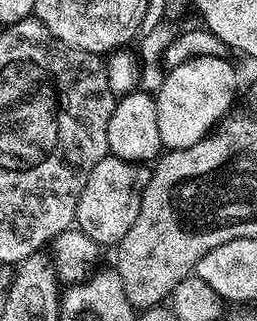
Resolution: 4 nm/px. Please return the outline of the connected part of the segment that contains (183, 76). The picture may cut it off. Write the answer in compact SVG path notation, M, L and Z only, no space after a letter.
M200 55L183 65L168 68L162 87L155 94L162 148L178 151L195 145L229 114L238 94L237 71L229 62L228 58Z

